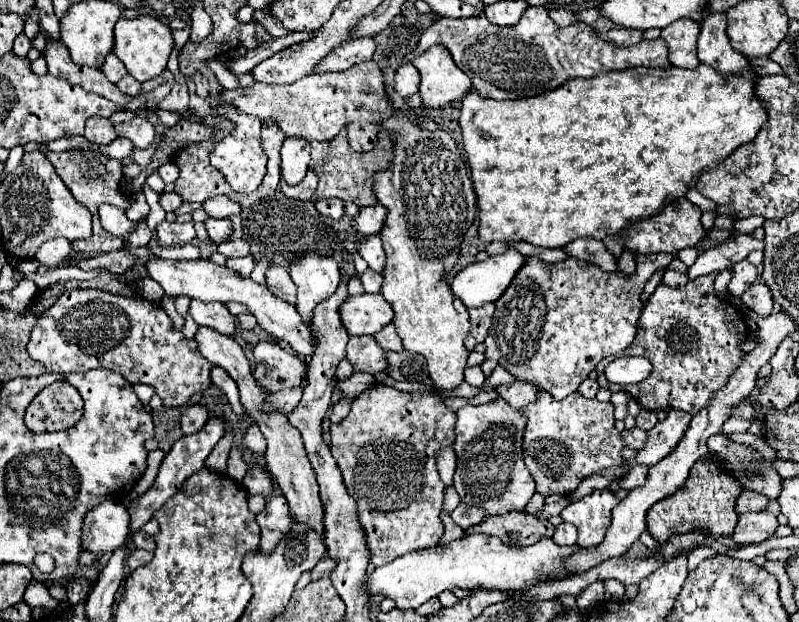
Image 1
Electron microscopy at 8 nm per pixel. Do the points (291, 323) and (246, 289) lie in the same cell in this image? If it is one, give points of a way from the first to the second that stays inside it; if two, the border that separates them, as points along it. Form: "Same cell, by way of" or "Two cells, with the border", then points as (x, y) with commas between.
Same cell, by way of (266, 309)

